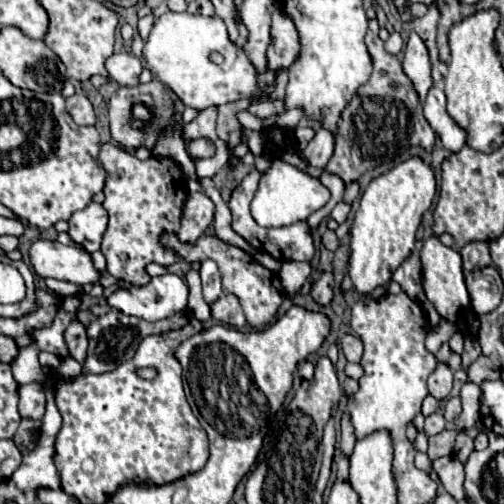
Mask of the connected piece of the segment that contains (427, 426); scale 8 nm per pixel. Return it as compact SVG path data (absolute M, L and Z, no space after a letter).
M437 411L425 418L423 433L426 436L436 435L446 427L446 421L441 411Z

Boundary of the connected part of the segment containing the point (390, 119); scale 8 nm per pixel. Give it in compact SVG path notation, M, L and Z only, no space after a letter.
M370 19L366 45L372 57L374 71L370 81L358 89L358 99L352 99L352 105L344 109L340 117L340 129L336 135L334 155L322 169L326 173L338 175L344 183L352 183L368 169L390 161L398 149L422 145L426 151L432 151L436 139L436 133L432 131L422 113L422 103L412 81L404 73L400 59L384 49L384 41L378 37L378 29L378 19Z

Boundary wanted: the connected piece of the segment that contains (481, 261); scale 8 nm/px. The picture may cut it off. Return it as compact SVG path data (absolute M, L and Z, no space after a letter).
M468 243L460 249L460 255L462 255L462 265L464 265L466 273L476 271L476 269L484 269L492 263L488 243Z

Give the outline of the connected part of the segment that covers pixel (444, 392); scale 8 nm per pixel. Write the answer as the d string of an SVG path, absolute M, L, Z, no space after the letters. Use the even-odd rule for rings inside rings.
M438 363L436 371L428 379L428 391L438 401L442 401L442 399L446 399L450 395L450 391L452 391L452 369L448 365Z

